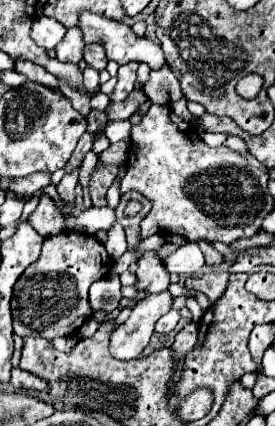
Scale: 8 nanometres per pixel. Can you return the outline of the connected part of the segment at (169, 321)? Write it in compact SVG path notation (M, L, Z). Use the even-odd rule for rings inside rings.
M171 309L169 313L165 313L165 315L163 315L163 317L157 321L157 325L155 325L155 331L157 331L157 333L161 333L161 335L165 335L165 333L171 333L171 331L175 329L175 325L179 323L179 319L181 319L179 311Z

